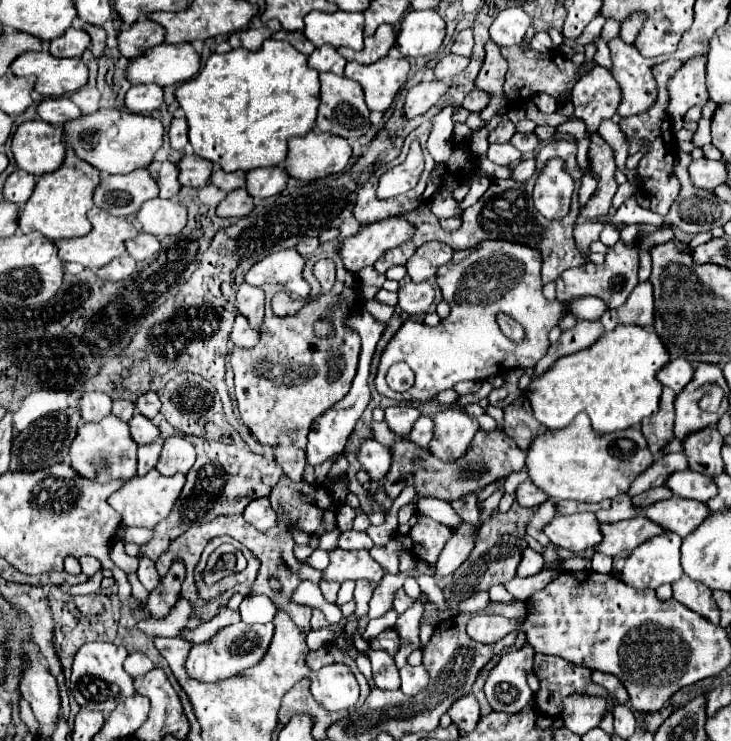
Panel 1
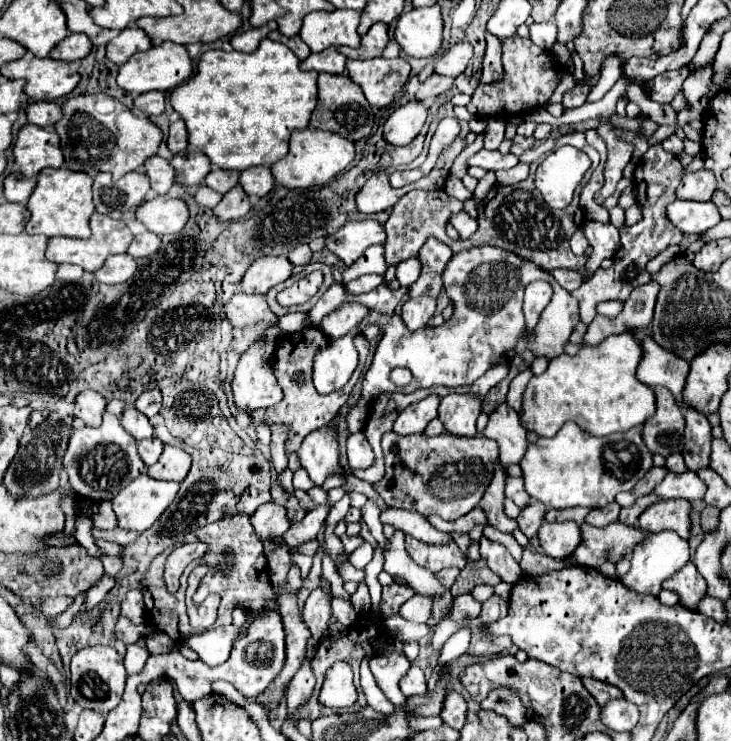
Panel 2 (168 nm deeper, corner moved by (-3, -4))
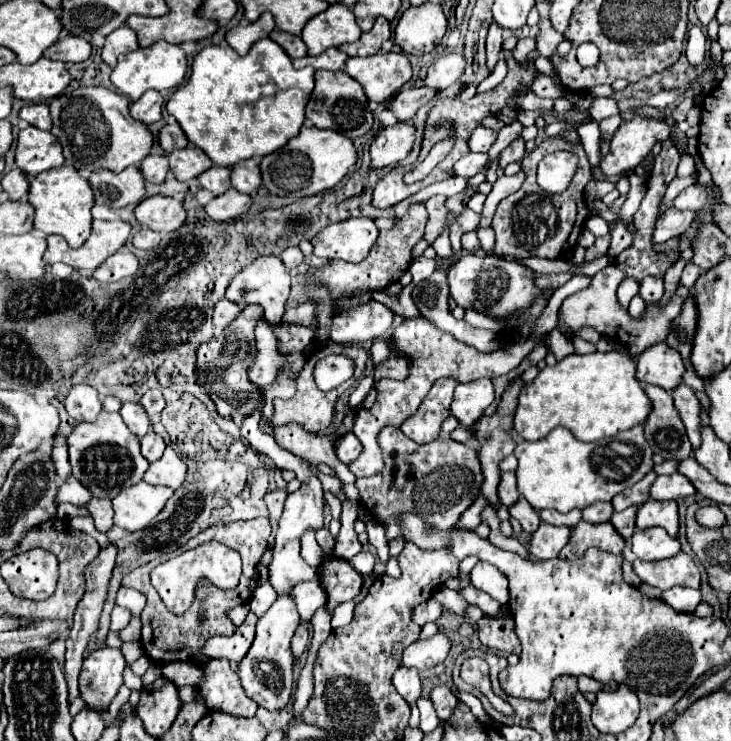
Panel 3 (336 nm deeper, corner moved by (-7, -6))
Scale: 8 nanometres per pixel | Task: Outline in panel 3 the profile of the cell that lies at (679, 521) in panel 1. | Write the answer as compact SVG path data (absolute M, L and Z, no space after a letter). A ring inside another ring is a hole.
M648 499L644 505L638 507L636 513L636 527L664 527L668 535L676 537L678 533L678 505L676 501L654 501Z

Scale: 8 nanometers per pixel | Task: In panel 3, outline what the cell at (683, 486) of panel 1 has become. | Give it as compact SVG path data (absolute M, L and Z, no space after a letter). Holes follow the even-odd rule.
M680 473L660 475L650 487L652 499L680 499L690 497L694 493L696 489L692 487L692 483L688 483L688 479L684 479Z

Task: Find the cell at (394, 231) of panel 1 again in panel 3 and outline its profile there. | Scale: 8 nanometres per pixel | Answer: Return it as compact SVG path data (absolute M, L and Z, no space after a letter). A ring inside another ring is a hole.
M352 217L324 227L312 239L312 245L316 257L360 263L368 257L376 239L378 229L370 217Z

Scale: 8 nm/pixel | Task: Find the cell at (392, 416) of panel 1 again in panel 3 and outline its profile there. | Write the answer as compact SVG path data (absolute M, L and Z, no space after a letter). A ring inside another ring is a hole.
M438 379L426 395L424 405L420 405L420 411L400 427L402 433L416 443L430 443L438 439L442 421L450 415L450 403L456 385L456 379Z

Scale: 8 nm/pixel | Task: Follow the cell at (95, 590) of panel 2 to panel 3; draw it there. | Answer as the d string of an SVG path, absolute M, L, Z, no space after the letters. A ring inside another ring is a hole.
M110 543L108 547L100 549L98 557L88 565L88 569L84 571L84 577L86 577L86 589L84 589L84 595L76 607L76 613L74 613L74 623L72 623L72 629L70 629L70 635L66 639L66 663L64 663L64 673L66 673L66 683L68 683L68 699L72 701L74 697L80 695L78 691L78 675L80 675L80 669L82 669L82 661L84 661L84 651L88 647L88 641L92 639L94 631L98 629L98 617L100 617L100 611L102 611L102 605L104 605L104 599L106 599L106 587L110 583L110 577L112 577L112 569L114 569L114 559L116 559L116 545Z

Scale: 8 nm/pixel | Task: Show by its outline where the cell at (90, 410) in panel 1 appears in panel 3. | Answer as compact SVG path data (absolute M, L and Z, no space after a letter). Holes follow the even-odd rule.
M86 383L72 385L64 405L66 405L66 413L76 421L90 421L92 423L98 419L98 415L102 411L98 391Z

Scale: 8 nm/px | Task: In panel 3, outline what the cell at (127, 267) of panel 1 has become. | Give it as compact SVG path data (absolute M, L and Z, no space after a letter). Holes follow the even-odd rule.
M122 246L112 257L106 259L104 265L94 269L94 279L100 283L114 283L122 277L134 275L139 267L139 262L127 246Z

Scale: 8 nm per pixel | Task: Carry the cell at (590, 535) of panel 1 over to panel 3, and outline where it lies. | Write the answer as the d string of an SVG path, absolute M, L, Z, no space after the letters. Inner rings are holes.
M540 523L530 541L530 553L538 559L554 559L570 539L570 527L556 527Z

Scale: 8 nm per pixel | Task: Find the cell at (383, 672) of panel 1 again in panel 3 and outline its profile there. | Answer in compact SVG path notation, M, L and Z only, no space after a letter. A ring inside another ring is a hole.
M436 633L428 639L418 639L412 645L404 649L402 665L404 667L416 667L416 669L428 669L442 663L452 647L452 641L444 633Z

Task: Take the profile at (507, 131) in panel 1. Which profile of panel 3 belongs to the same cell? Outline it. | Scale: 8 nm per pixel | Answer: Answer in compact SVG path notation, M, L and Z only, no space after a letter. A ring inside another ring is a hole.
M476 127L468 139L468 147L474 153L488 153L488 149L492 147L492 143L496 141L496 131L488 129L488 127Z

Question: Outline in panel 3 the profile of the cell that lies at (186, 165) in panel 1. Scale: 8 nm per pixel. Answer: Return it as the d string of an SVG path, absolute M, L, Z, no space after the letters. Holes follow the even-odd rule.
M192 145L172 151L168 159L170 159L170 171L178 181L190 181L212 167L208 155L204 155L204 151Z

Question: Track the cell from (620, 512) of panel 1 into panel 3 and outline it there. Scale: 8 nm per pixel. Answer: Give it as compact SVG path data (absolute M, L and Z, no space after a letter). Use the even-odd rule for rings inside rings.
M592 503L590 507L582 509L582 519L588 521L588 523L604 523L604 521L610 521L612 517L612 505L610 503Z

